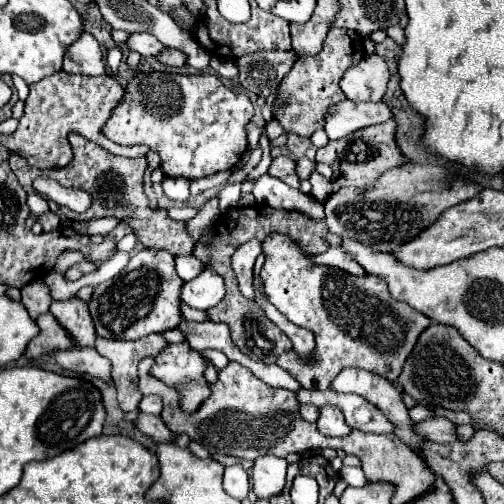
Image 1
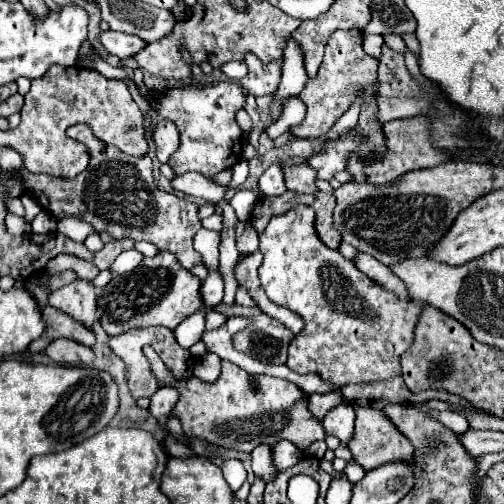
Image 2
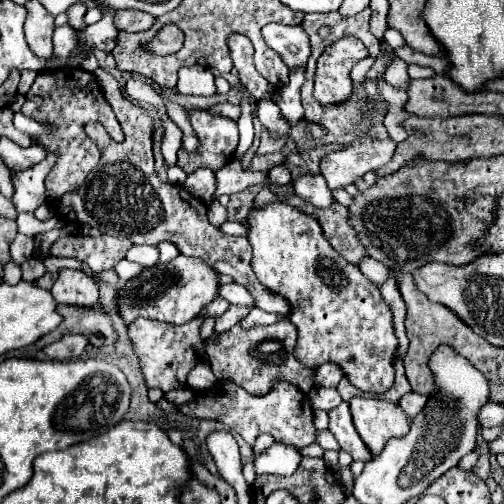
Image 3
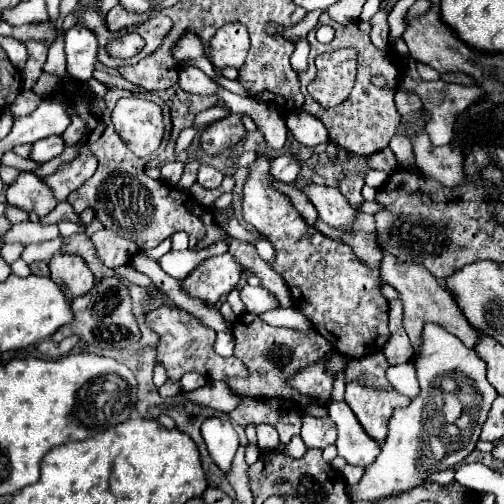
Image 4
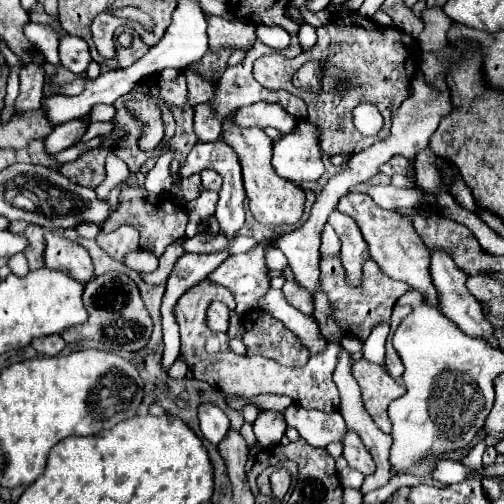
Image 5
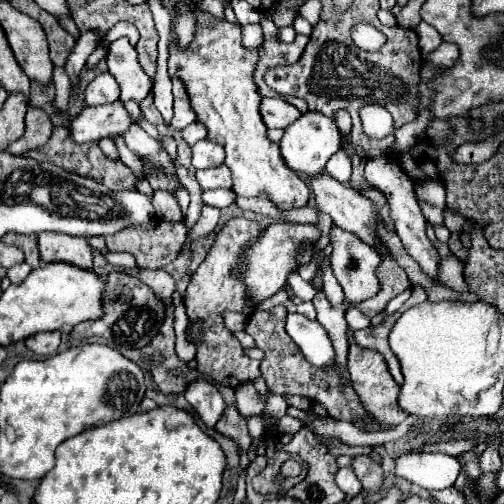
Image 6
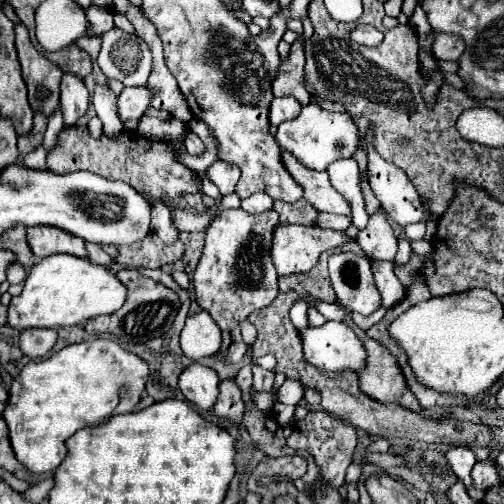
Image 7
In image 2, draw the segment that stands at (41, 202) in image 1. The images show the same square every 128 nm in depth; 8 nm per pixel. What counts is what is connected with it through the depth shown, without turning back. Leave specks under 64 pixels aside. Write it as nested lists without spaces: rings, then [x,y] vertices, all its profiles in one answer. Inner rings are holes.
[[[22,194],[20,200],[22,200],[22,204],[24,204],[24,218],[26,218],[26,222],[32,222],[34,216],[42,210],[40,204],[38,204],[38,200],[32,198],[30,194]]]

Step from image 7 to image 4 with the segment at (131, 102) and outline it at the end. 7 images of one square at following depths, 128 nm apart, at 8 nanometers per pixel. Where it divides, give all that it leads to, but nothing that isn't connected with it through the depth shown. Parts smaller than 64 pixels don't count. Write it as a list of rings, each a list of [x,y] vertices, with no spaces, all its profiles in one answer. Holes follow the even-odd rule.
[[[50,136],[50,138],[38,140],[32,144],[32,156],[30,158],[36,162],[48,162],[48,160],[60,156],[62,148],[64,148],[62,136]]]

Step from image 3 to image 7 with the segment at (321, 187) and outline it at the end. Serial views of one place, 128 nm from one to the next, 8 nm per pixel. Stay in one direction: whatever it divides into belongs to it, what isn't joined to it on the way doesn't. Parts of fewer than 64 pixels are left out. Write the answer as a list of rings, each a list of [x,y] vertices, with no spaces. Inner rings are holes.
[[[352,252],[334,254],[328,260],[328,270],[338,302],[350,312],[370,316],[382,306],[368,258],[358,258]]]

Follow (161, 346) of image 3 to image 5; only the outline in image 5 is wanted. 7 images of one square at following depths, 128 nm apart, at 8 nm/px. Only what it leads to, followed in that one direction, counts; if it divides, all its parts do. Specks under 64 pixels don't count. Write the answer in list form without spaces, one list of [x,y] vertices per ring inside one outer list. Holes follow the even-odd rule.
[[[202,280],[200,284],[192,286],[176,304],[176,320],[180,324],[180,338],[182,338],[182,348],[180,356],[186,360],[188,366],[194,366],[192,374],[198,380],[208,382],[210,386],[222,390],[228,396],[238,396],[238,398],[254,398],[258,394],[286,394],[294,402],[298,402],[302,408],[314,408],[322,412],[334,412],[338,410],[340,398],[338,398],[338,388],[332,382],[332,372],[338,362],[338,352],[340,348],[337,344],[328,342],[326,352],[312,356],[306,366],[302,368],[284,368],[278,362],[266,360],[262,356],[238,356],[232,352],[228,344],[228,336],[214,334],[206,326],[206,310],[208,306],[220,300],[224,302],[230,310],[236,308],[232,292],[228,292],[226,286],[214,284],[212,280]]]

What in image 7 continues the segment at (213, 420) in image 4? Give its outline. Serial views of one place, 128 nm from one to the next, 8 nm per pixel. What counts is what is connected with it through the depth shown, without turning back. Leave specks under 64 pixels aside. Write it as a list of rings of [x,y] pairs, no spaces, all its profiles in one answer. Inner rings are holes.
[[[194,362],[180,374],[180,390],[186,400],[200,410],[210,410],[218,396],[218,374],[212,368]]]

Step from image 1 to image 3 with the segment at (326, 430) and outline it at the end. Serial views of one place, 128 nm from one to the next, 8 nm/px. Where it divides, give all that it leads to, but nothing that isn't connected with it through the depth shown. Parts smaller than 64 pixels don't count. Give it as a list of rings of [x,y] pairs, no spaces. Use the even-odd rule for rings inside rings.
[[[342,402],[340,406],[332,408],[328,412],[330,416],[330,432],[336,436],[340,448],[344,452],[348,452],[354,460],[362,460],[362,462],[370,462],[374,456],[368,450],[366,444],[362,444],[362,438],[358,436],[352,416],[350,416],[350,406],[348,402]]]

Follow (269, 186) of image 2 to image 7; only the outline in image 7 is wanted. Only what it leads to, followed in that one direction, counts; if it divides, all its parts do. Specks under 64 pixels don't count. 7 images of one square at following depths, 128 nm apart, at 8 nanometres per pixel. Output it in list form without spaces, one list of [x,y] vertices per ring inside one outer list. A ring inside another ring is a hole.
[[[308,104],[302,108],[300,116],[278,126],[276,134],[282,150],[292,152],[304,166],[312,170],[326,170],[332,162],[342,158],[352,158],[360,150],[360,132],[350,112],[328,112],[318,104]]]

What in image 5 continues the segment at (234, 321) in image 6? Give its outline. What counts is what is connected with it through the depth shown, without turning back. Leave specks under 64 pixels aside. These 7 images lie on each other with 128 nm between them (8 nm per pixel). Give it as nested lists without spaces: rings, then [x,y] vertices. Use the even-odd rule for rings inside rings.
[[[214,302],[208,306],[208,326],[214,332],[226,332],[230,324],[230,310],[222,302]]]

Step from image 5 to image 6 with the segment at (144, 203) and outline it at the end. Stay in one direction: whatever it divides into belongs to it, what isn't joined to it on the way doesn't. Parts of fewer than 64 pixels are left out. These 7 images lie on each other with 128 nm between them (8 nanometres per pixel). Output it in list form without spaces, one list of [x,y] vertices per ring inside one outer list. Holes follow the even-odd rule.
[[[154,220],[142,228],[126,228],[116,236],[108,236],[106,244],[112,252],[128,252],[136,258],[138,268],[164,268],[178,258],[186,242],[186,226]]]

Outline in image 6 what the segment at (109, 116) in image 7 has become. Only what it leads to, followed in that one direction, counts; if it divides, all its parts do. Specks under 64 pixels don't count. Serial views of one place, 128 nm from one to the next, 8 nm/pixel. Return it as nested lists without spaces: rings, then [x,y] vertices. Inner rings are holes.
[[[110,72],[98,74],[86,88],[84,98],[88,106],[100,106],[100,104],[110,104],[112,100],[118,100],[120,88],[116,80],[110,76]],[[116,136],[116,138],[114,138],[114,144],[116,144],[118,154],[120,154],[120,160],[122,160],[124,164],[128,164],[130,168],[140,168],[140,158],[138,158],[134,152],[128,150],[128,146],[124,144],[124,138],[122,138],[122,136]]]

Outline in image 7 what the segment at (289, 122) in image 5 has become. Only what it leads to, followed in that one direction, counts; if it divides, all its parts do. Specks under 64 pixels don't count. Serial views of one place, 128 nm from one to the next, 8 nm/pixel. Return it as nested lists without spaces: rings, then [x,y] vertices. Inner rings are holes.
[[[274,98],[270,104],[270,124],[280,126],[286,120],[292,120],[300,114],[302,106],[296,98]]]

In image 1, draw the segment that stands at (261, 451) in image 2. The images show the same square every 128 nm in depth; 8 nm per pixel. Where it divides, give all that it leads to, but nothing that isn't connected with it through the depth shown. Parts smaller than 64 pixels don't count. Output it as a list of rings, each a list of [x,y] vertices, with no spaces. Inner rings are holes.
[[[258,456],[252,468],[252,488],[258,498],[270,498],[282,492],[288,462],[278,456]]]

